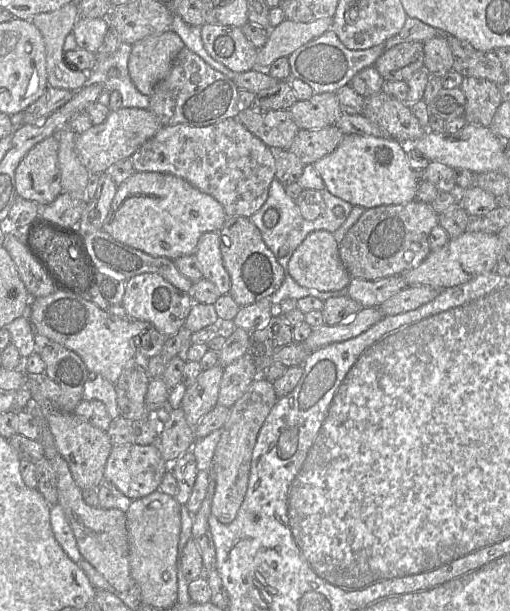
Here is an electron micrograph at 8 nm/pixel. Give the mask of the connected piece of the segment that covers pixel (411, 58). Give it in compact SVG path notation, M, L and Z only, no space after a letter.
M402 42L385 51L373 66L385 81L407 81L415 72L424 69L424 58L424 42Z

